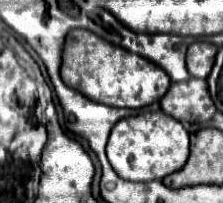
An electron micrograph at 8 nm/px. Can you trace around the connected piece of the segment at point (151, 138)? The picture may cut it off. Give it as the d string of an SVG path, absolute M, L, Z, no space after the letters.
M143 112L119 120L107 142L107 158L113 170L131 182L163 180L165 176L181 170L189 158L189 132L179 120L163 112Z

